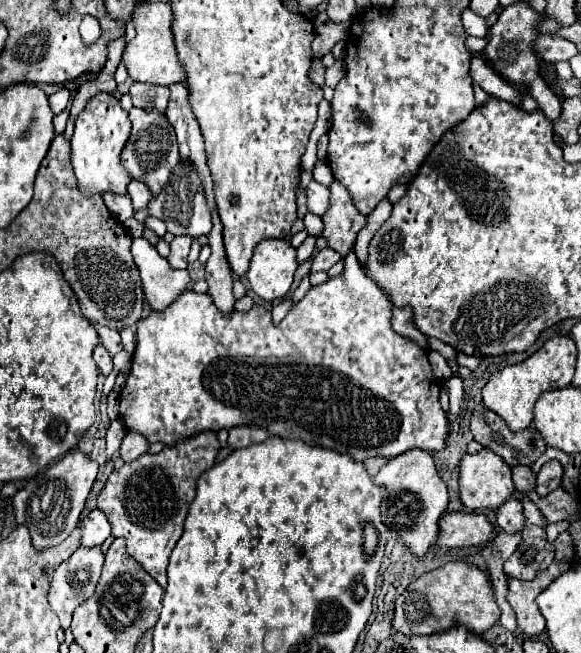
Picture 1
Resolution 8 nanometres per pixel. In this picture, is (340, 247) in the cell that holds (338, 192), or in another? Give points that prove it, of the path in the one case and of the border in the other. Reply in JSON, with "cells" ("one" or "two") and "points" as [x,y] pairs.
{"cells":"one","points":[[337,245]]}

